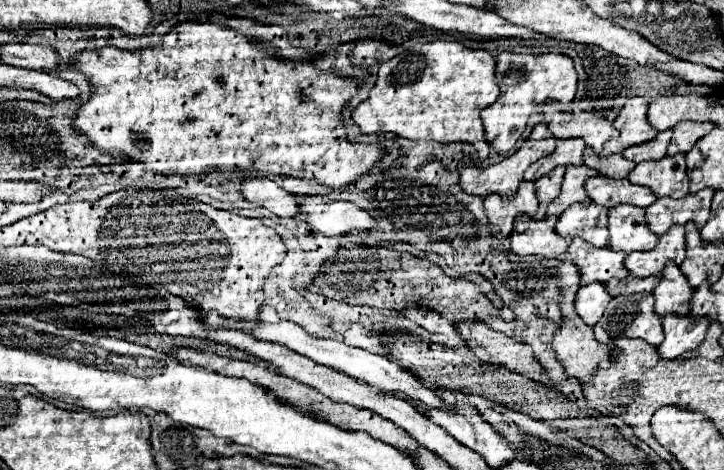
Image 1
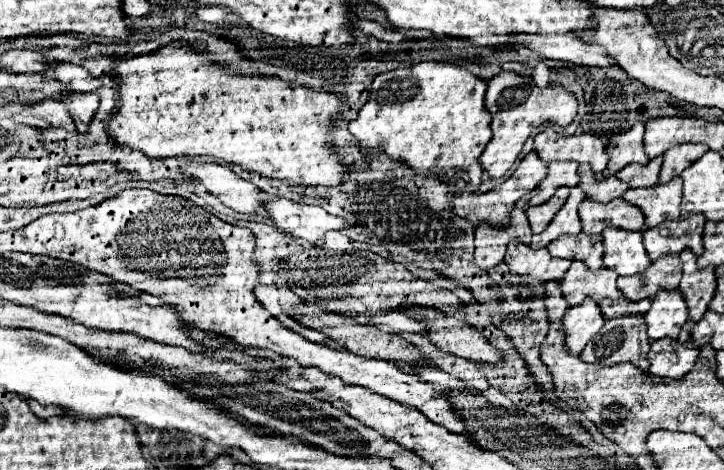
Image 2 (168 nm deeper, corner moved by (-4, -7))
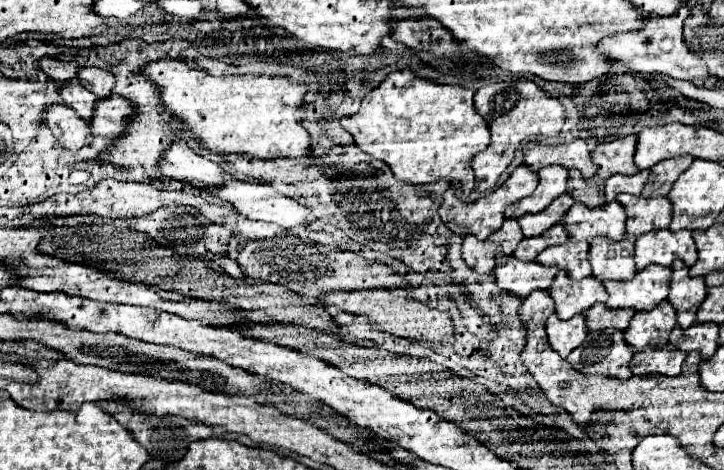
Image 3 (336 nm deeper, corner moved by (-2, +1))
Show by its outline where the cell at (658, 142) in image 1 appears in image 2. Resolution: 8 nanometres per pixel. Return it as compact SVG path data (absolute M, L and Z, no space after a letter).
M662 156L660 160L650 160L644 168L640 168L640 164L630 164L628 168L620 170L616 178L626 182L630 188L650 188L658 182L660 166L662 166Z

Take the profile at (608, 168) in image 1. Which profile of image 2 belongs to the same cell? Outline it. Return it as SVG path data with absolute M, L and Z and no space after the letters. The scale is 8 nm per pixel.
M580 164L578 166L578 176L580 176L580 184L578 186L594 202L610 202L614 198L624 196L624 192L628 190L628 184L616 180L614 176L608 176L604 180L594 180L594 174L588 168L588 164Z

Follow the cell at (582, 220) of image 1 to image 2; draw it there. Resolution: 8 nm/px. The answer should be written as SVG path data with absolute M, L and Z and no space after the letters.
M582 232L576 236L562 236L560 240L552 242L548 246L550 256L554 258L568 258L568 260L580 260L588 266L588 270L602 268L600 252L604 244L600 244L600 236L584 236Z

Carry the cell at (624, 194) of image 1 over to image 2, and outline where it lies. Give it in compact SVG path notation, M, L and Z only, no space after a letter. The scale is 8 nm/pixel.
M584 200L580 204L580 220L584 234L602 234L606 228L620 230L642 230L644 218L640 216L640 208L620 200L612 200L608 204L592 204L592 200Z

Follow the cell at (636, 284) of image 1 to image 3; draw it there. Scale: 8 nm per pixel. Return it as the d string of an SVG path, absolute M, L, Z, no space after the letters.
M594 304L594 308L586 310L586 322L588 330L600 330L600 328L618 328L626 330L634 312L626 312L626 308L606 308L604 304Z

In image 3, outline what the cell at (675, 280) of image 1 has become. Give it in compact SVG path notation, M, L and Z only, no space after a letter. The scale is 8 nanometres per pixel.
M664 300L662 304L658 304L658 308L652 308L650 312L634 314L630 326L626 328L626 342L632 344L636 350L642 350L650 344L664 346L668 344L668 336L674 326L674 306L668 300Z

